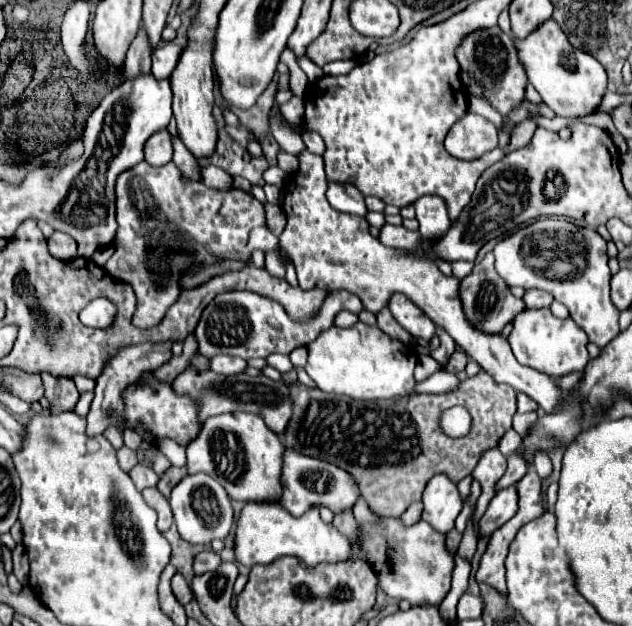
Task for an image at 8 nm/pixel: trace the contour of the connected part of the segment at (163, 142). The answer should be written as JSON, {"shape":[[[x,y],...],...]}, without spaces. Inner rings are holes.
{"shape":[[[160,129],[146,141],[144,159],[150,165],[166,165],[168,161],[172,161],[172,151],[172,135],[168,133],[168,129]]]}

